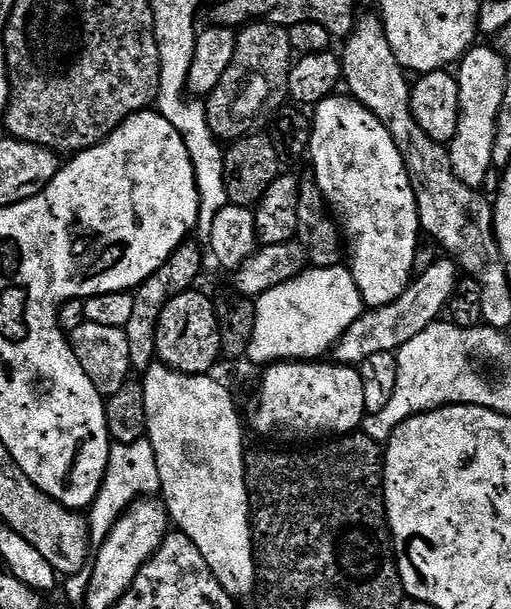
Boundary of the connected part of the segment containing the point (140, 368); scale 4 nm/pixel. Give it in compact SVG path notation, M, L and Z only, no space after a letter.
M184 243L145 279L139 288L134 290L135 298L133 299L133 312L127 324L127 338L129 339L129 363L136 374L142 375L147 372L150 365L156 364L157 358L157 323L161 319L161 311L177 295L188 292L191 285L199 277L199 272L203 269L204 250L195 243Z

